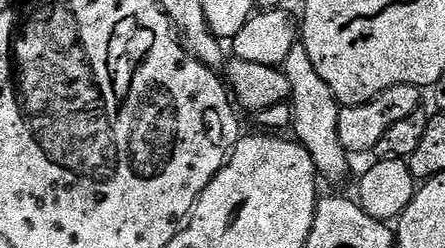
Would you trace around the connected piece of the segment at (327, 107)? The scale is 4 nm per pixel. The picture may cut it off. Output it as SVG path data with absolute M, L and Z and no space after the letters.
M298 43L291 47L291 55L287 55L283 66L287 75L287 83L291 83L291 94L305 97L305 117L298 116L295 121L296 140L305 146L305 150L313 156L318 174L345 173L349 169L350 154L346 153L343 143L339 143L339 111L341 105L335 99L331 87L323 83L319 71L311 63L307 55L307 47Z

